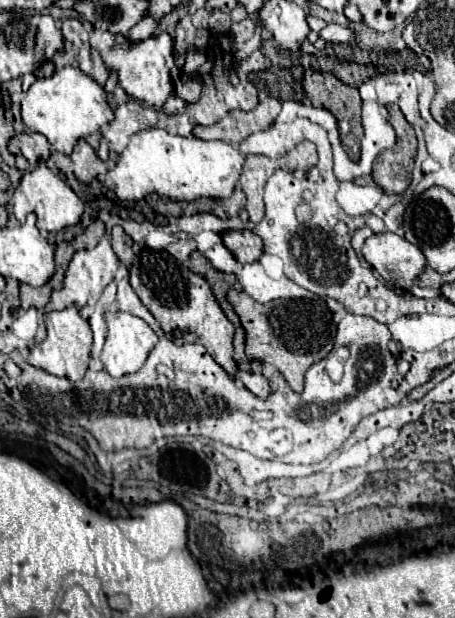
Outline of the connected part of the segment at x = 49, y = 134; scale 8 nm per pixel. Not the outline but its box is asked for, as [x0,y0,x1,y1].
[22,66,114,154]

